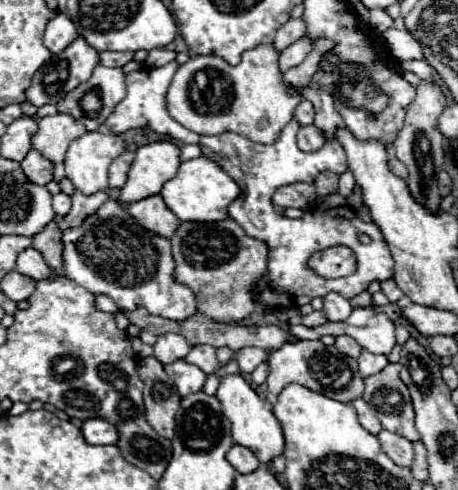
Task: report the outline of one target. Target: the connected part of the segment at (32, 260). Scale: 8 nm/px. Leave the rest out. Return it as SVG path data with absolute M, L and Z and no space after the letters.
M28 247L28 249L22 249L18 253L18 259L16 259L16 271L26 275L26 277L32 277L32 279L40 279L40 277L52 277L52 269L48 269L48 265L44 265L44 259L42 255L34 249L34 247Z

